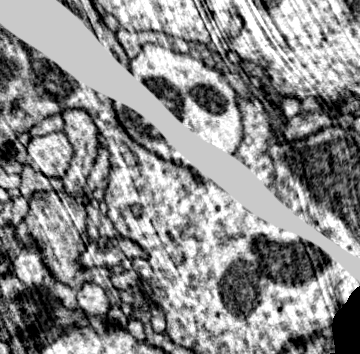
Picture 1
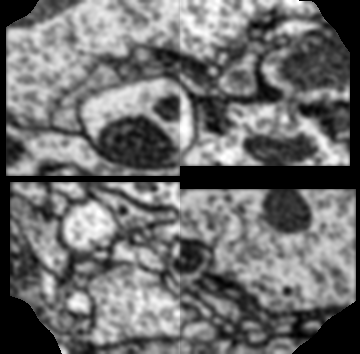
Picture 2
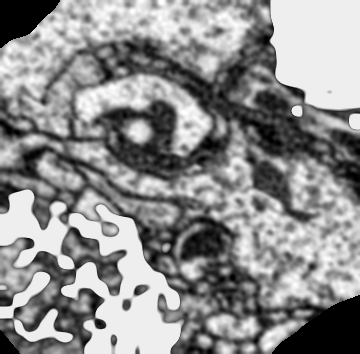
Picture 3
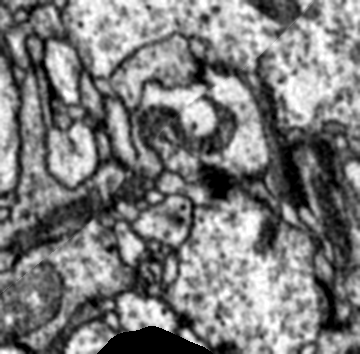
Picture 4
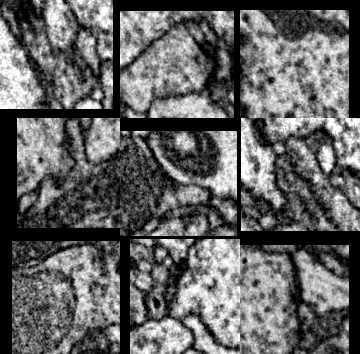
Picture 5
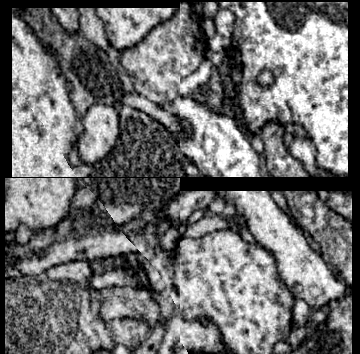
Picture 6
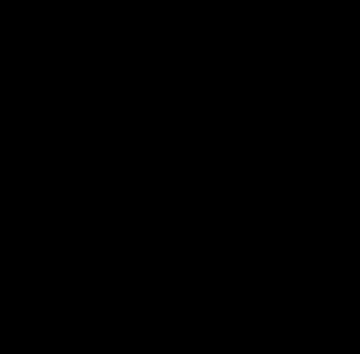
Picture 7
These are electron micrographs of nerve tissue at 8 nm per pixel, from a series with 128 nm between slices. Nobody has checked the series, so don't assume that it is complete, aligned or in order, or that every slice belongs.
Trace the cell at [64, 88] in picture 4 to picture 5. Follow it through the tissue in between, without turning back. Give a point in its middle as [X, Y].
[61, 26]

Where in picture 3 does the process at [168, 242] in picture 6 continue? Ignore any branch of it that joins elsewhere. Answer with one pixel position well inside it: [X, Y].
[200, 248]

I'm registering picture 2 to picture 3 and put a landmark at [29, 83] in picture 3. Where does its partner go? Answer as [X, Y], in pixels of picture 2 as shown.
[46, 88]

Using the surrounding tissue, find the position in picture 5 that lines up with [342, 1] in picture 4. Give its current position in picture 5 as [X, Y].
[320, 23]

